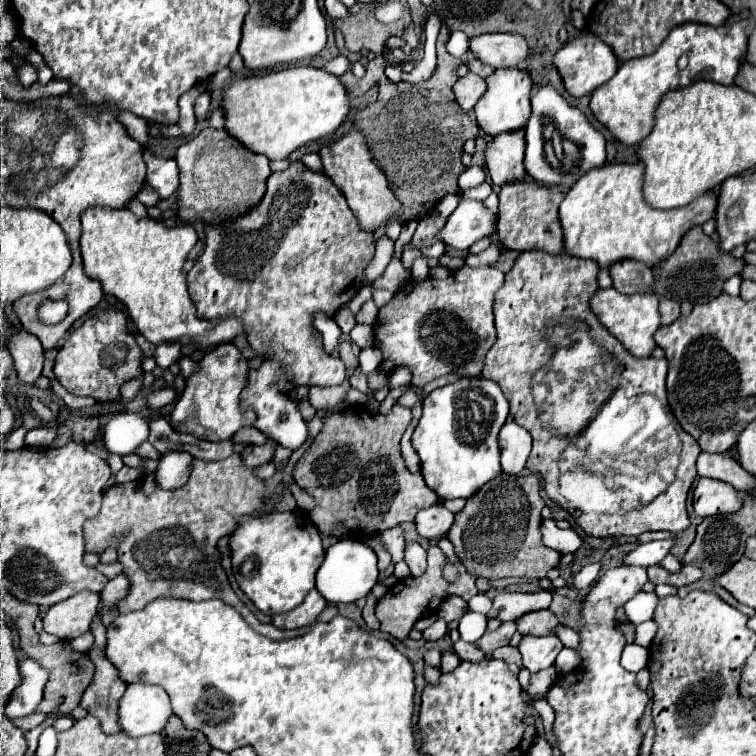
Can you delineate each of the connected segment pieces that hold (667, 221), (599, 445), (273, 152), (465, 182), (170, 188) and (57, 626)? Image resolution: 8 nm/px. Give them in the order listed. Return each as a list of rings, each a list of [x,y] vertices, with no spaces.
[[[606,163],[582,175],[560,203],[560,225],[564,231],[564,253],[572,257],[592,259],[600,269],[610,269],[614,263],[632,259],[648,267],[668,259],[684,233],[694,225],[702,225],[714,217],[716,195],[700,195],[694,203],[680,209],[656,211],[648,207],[640,193],[642,163]]]
[[[616,389],[616,393],[606,401],[604,409],[600,409],[586,431],[578,435],[578,439],[570,443],[562,453],[562,459],[558,461],[558,491],[562,493],[564,505],[556,504],[569,514],[568,507],[576,507],[582,513],[590,515],[614,515],[620,509],[630,511],[646,505],[652,501],[652,497],[656,497],[656,493],[668,489],[668,485],[674,481],[680,449],[682,445],[678,431],[656,397],[626,397],[622,389]]]
[[[292,67],[234,81],[224,93],[222,107],[226,129],[248,149],[266,155],[270,161],[286,159],[292,151],[334,135],[352,111],[350,95],[340,79],[316,67]]]
[[[470,165],[466,171],[472,171],[472,173],[460,175],[458,179],[458,187],[460,190],[474,188],[486,179],[484,169],[480,165]]]
[[[150,151],[144,153],[144,161],[148,167],[146,183],[158,193],[160,199],[168,199],[176,193],[180,187],[178,183],[178,165],[174,159],[164,159],[164,157],[154,157]]]
[[[80,591],[74,597],[68,597],[50,607],[44,617],[44,631],[72,641],[82,633],[90,631],[92,619],[98,615],[100,595],[94,591]]]

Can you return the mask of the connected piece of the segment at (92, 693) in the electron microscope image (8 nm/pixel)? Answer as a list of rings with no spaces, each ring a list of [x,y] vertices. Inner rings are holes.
[[[94,647],[90,649],[90,659],[96,665],[96,673],[82,695],[80,707],[100,719],[104,733],[120,733],[122,729],[118,723],[118,701],[126,691],[126,683],[118,677],[118,671],[108,663],[108,659]]]

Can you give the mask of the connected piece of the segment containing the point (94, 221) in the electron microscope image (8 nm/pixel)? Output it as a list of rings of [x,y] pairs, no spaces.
[[[86,209],[82,213],[82,235],[80,251],[84,261],[84,271],[88,277],[102,283],[106,295],[114,295],[122,301],[138,327],[138,331],[154,345],[160,343],[180,343],[182,337],[188,337],[198,349],[208,349],[214,345],[232,343],[234,337],[244,333],[244,321],[238,317],[228,317],[222,321],[204,321],[196,317],[194,303],[188,293],[188,275],[184,273],[184,263],[192,247],[196,245],[196,231],[190,225],[178,225],[168,229],[162,221],[144,217],[138,219],[130,209]]]

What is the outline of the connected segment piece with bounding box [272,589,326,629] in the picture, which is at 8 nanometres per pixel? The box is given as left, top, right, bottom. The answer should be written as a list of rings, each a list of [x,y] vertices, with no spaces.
[[[312,589],[308,593],[308,597],[304,599],[302,605],[298,605],[294,611],[282,613],[282,615],[274,615],[272,617],[272,625],[278,629],[300,629],[310,625],[312,621],[316,621],[316,617],[322,613],[322,609],[326,607],[326,599],[320,595],[318,589]]]

